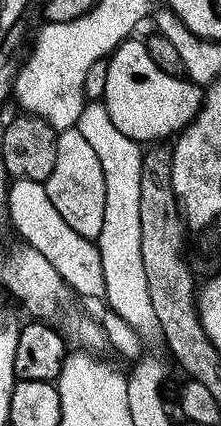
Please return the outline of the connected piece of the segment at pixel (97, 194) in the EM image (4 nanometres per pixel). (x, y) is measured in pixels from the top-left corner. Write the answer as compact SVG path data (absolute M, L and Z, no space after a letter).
M75 127L57 133L55 167L51 167L51 175L43 184L51 203L55 203L55 211L63 215L67 227L71 227L71 231L80 237L97 238L102 230L105 206L103 167L99 167L99 159L91 143L87 143L87 139L83 139Z

